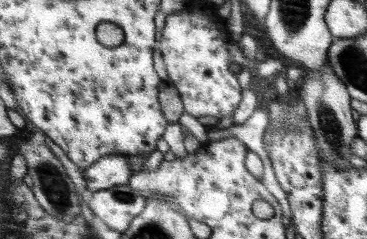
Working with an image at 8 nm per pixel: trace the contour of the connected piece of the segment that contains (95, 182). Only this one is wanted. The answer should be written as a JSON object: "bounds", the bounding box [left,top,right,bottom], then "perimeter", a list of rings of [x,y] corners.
{"bounds":[84,155,132,192],"perimeter":[[[124,155],[102,156],[96,164],[84,170],[84,177],[89,190],[98,192],[102,189],[124,185],[132,176],[130,162]]]}

